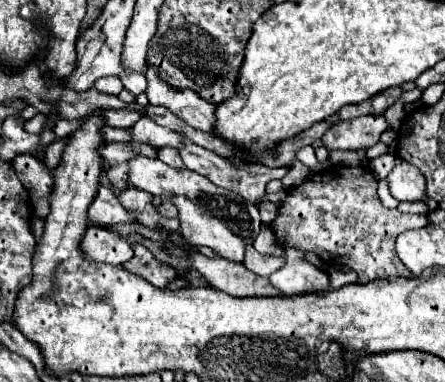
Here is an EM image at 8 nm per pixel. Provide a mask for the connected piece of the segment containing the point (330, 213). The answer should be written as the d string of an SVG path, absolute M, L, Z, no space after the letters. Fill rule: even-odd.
M358 168L350 170L352 178L340 178L340 170L324 170L302 182L300 186L288 190L286 200L280 204L274 222L270 224L276 234L276 244L282 248L298 248L302 252L314 252L328 266L348 266L358 274L358 282L372 282L376 278L410 278L410 270L398 260L394 252L396 238L412 228L422 228L428 224L428 218L422 214L402 214L400 210L388 210L382 206L376 194L376 178L370 170Z

